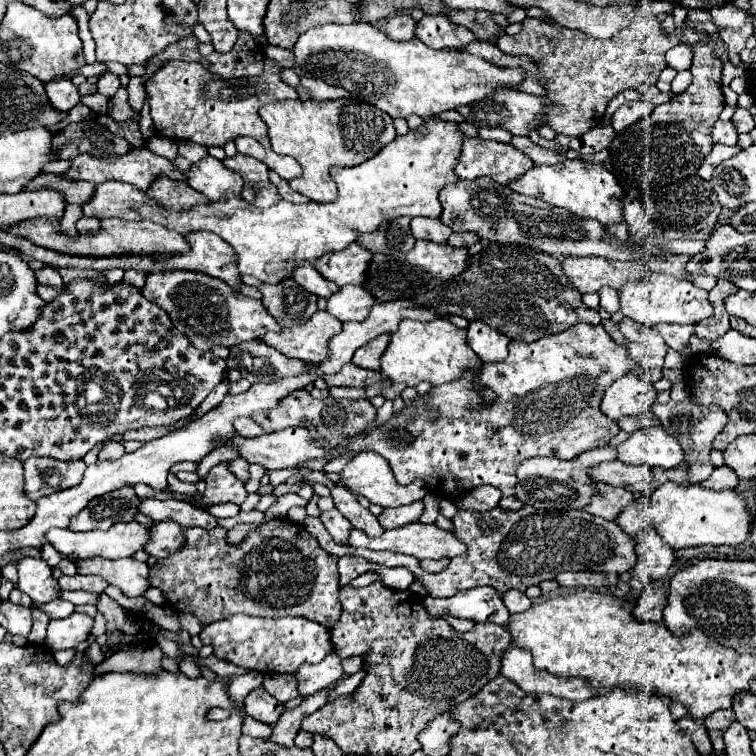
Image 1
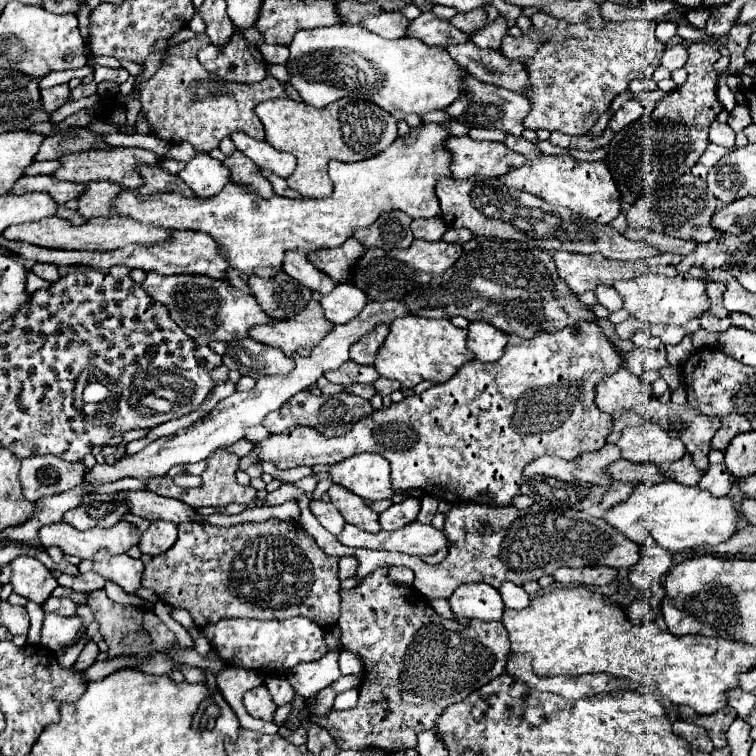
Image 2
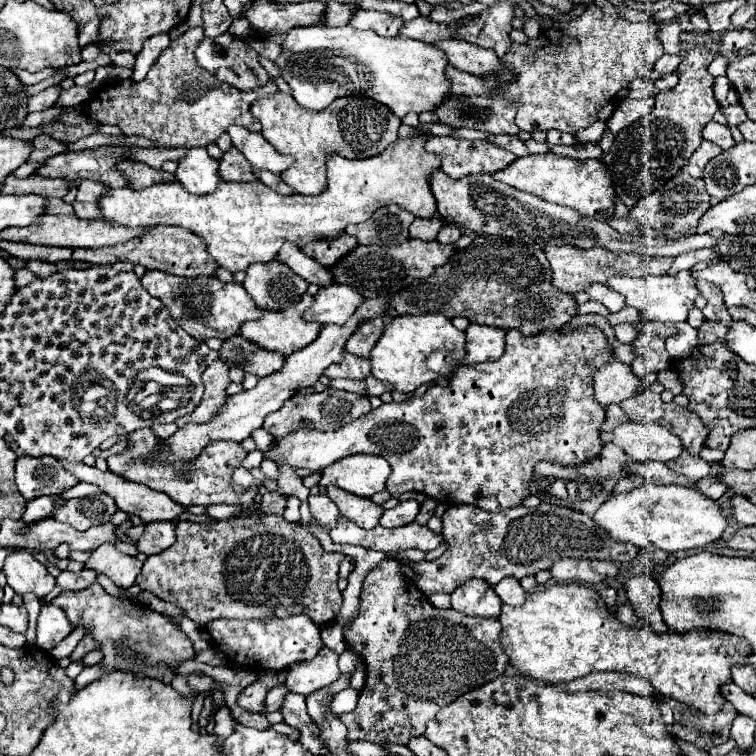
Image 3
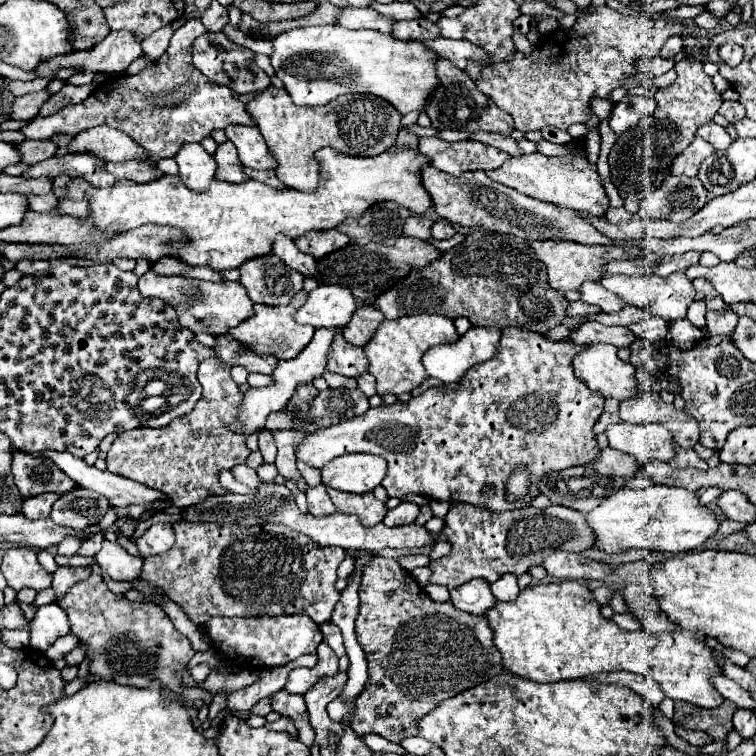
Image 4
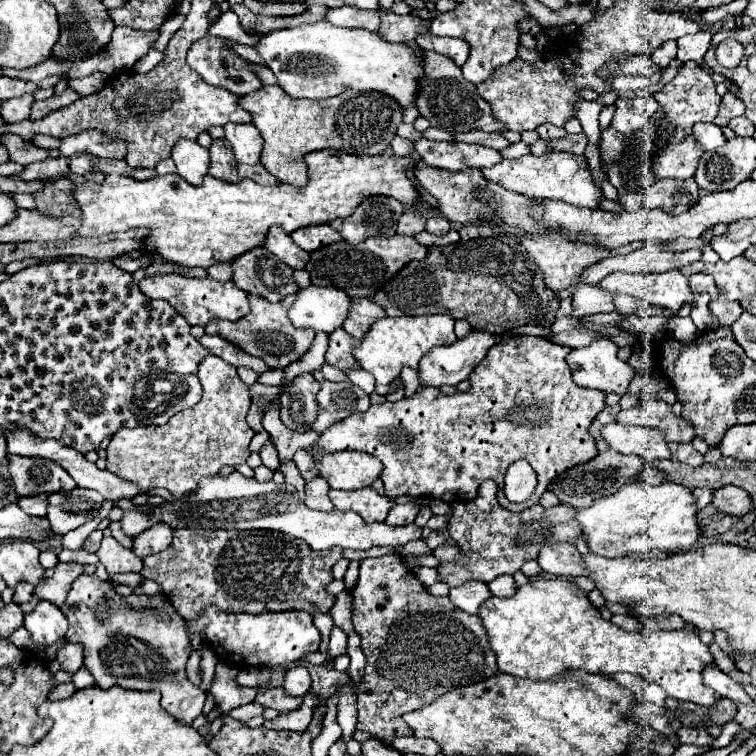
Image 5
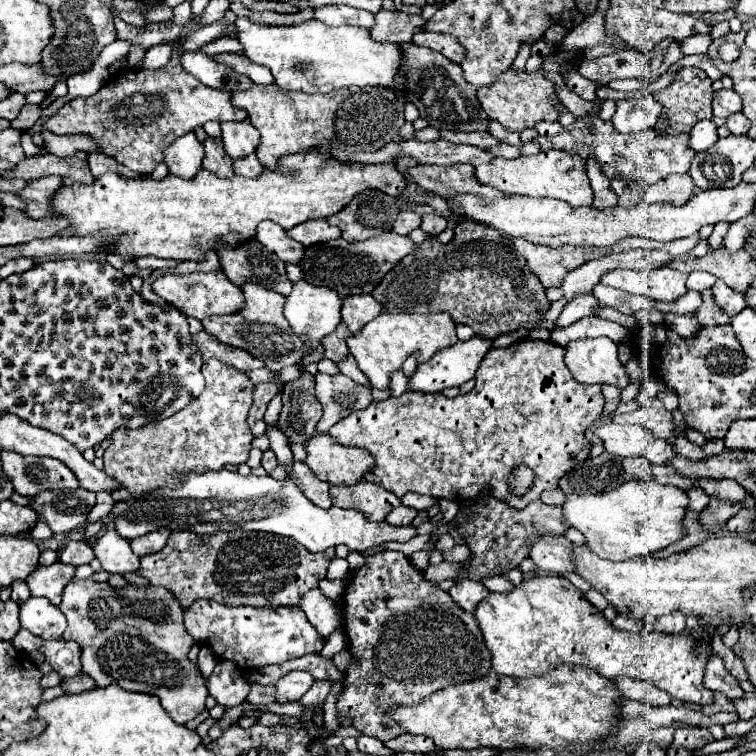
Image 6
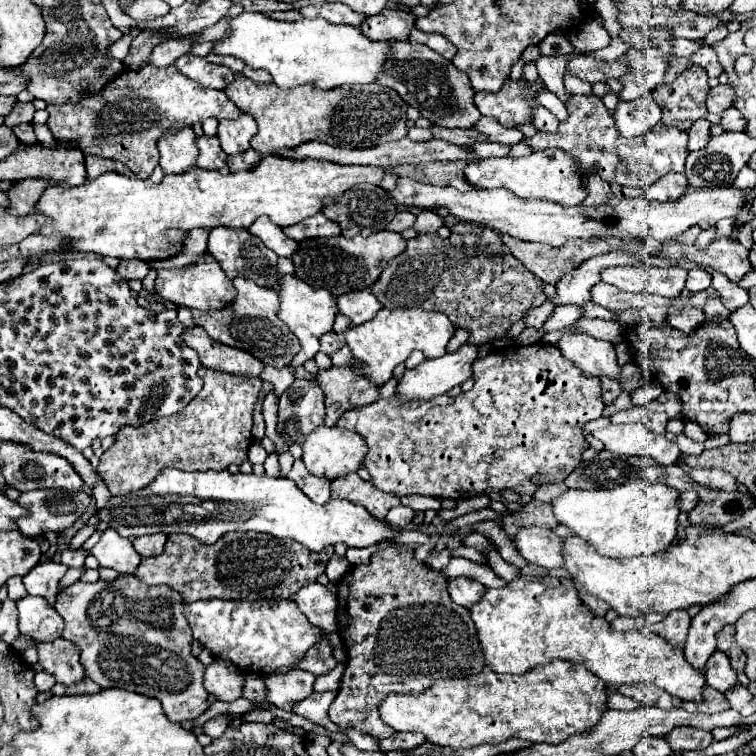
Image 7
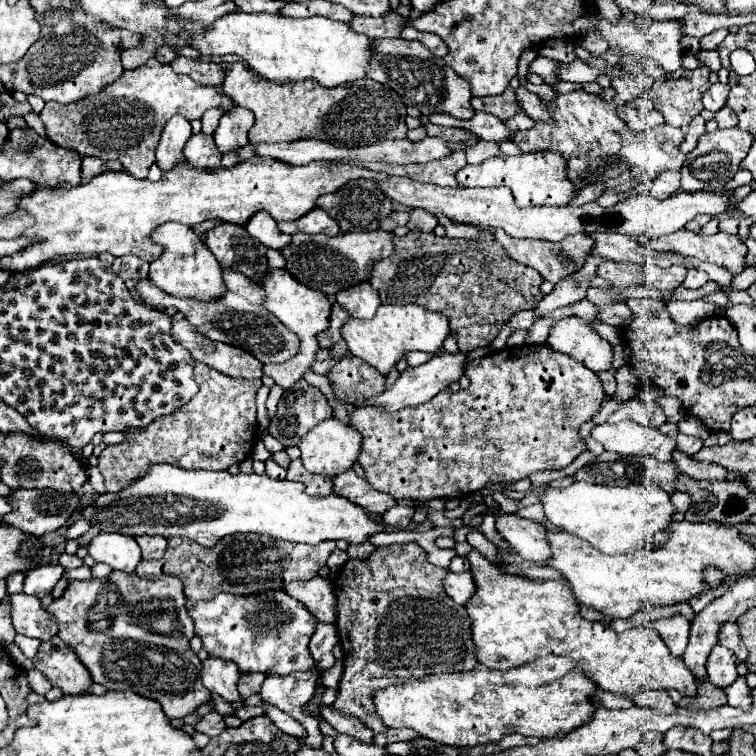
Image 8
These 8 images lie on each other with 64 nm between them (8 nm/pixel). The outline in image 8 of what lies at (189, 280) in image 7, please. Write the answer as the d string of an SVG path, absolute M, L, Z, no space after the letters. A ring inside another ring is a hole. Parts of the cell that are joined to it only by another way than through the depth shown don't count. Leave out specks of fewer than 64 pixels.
M176 222L162 224L152 232L152 242L162 242L164 246L164 254L150 264L150 278L158 288L172 296L192 296L196 300L210 300L224 294L220 264L192 228Z

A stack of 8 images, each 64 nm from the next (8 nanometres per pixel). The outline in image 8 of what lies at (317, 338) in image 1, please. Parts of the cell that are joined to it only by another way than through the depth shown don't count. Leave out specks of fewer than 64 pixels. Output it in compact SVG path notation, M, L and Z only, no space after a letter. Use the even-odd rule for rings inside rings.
M222 268L222 280L226 286L226 294L216 298L216 300L188 300L188 298L176 298L168 296L166 292L160 292L156 284L152 284L150 278L144 278L136 284L136 292L148 306L164 306L164 308L176 308L186 316L186 320L198 330L204 332L214 342L224 342L232 344L236 348L244 348L252 356L256 356L260 362L270 364L270 362L286 362L298 352L298 338L294 332L290 332L276 316L272 316L264 306L262 306L262 290L252 284L244 274L232 268Z

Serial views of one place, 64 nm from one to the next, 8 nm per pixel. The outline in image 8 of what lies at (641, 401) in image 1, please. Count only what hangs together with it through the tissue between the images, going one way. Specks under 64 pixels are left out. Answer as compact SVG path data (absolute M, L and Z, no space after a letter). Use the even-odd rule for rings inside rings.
M578 316L556 320L546 344L556 352L568 354L592 372L612 370L612 346L596 334L590 320Z

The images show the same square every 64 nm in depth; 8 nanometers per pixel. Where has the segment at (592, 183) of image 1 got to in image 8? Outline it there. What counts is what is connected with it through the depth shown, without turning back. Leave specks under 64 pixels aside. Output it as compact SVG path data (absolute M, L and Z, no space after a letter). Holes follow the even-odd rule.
M532 152L518 156L494 156L482 164L468 164L456 172L460 186L508 186L520 208L528 206L566 206L576 194L566 178L566 164L558 152Z

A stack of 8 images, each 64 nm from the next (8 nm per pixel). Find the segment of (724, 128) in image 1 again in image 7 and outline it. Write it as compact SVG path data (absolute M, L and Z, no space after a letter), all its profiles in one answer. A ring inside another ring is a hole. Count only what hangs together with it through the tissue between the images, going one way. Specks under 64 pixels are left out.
M704 118L696 120L696 124L692 124L692 128L688 130L688 150L700 150L706 146L706 142L710 138L708 126L710 126L710 122Z

